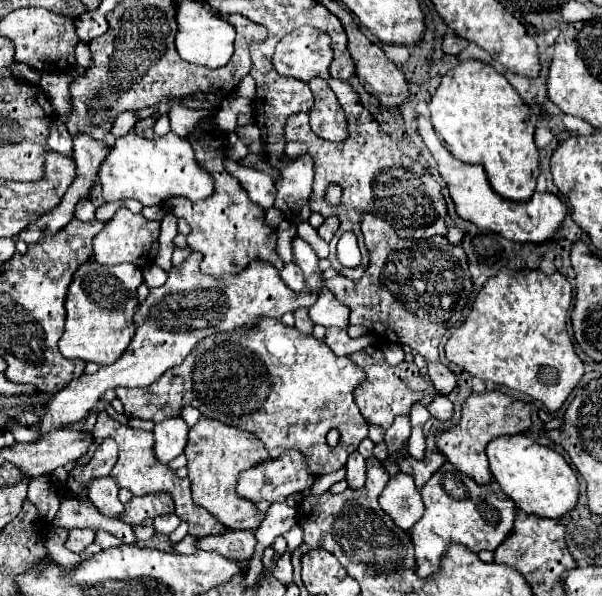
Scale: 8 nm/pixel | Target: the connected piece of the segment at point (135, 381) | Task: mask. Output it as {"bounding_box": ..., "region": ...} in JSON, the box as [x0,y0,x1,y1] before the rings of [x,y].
{"bounding_box":[40,252,318,434],"region":[[[192,252],[192,256],[184,264],[172,268],[164,286],[150,290],[150,296],[142,306],[138,306],[134,314],[136,334],[114,364],[100,368],[96,374],[74,378],[70,386],[48,400],[44,412],[40,414],[40,434],[48,434],[68,424],[86,420],[96,402],[110,388],[144,388],[154,384],[166,370],[182,364],[190,350],[206,336],[234,328],[254,328],[260,316],[280,320],[286,312],[296,312],[298,308],[312,306],[318,300],[318,294],[314,290],[290,290],[282,282],[280,272],[270,262],[266,264],[256,260],[248,268],[244,268],[242,274],[214,278],[200,272],[200,258],[200,252]]]}

